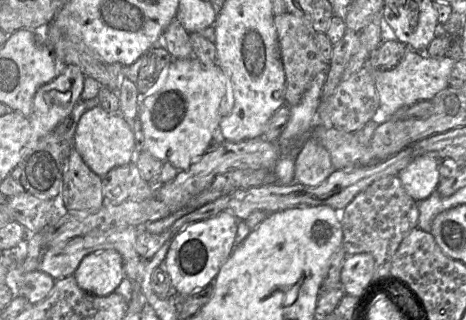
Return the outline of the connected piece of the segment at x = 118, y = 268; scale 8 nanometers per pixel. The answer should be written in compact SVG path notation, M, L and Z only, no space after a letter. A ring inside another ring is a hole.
M114 249L89 254L82 259L74 277L84 291L107 296L115 292L126 277L122 256Z

